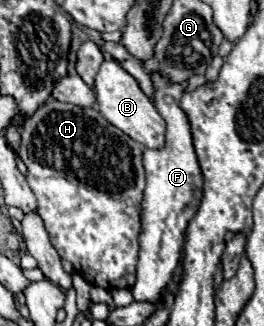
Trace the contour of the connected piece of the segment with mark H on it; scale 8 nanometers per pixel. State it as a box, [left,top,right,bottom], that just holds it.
[20,102,146,290]

